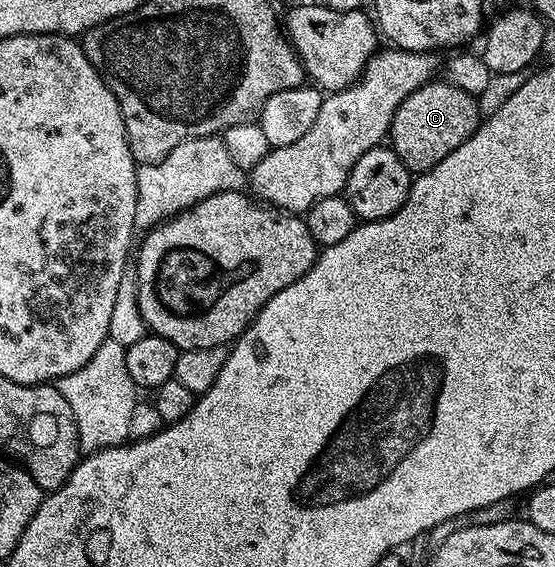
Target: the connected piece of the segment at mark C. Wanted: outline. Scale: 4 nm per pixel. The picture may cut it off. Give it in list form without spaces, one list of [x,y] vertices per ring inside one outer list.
[[[433,80],[410,92],[410,96],[402,100],[398,112],[394,112],[390,148],[413,175],[419,176],[446,160],[458,144],[470,140],[481,121],[480,104],[474,95],[445,80]]]

